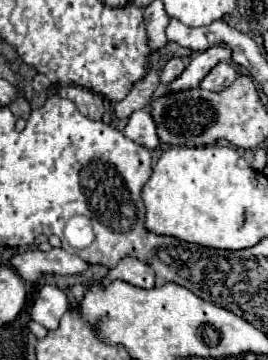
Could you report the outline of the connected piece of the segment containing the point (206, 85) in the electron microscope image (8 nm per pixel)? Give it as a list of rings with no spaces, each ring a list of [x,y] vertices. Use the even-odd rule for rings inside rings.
[[[220,62],[220,64],[216,64],[216,66],[206,74],[206,78],[200,82],[200,88],[218,92],[218,90],[224,90],[226,86],[230,86],[230,84],[236,80],[236,76],[238,76],[238,74],[236,74],[234,66],[230,66],[228,62]]]

